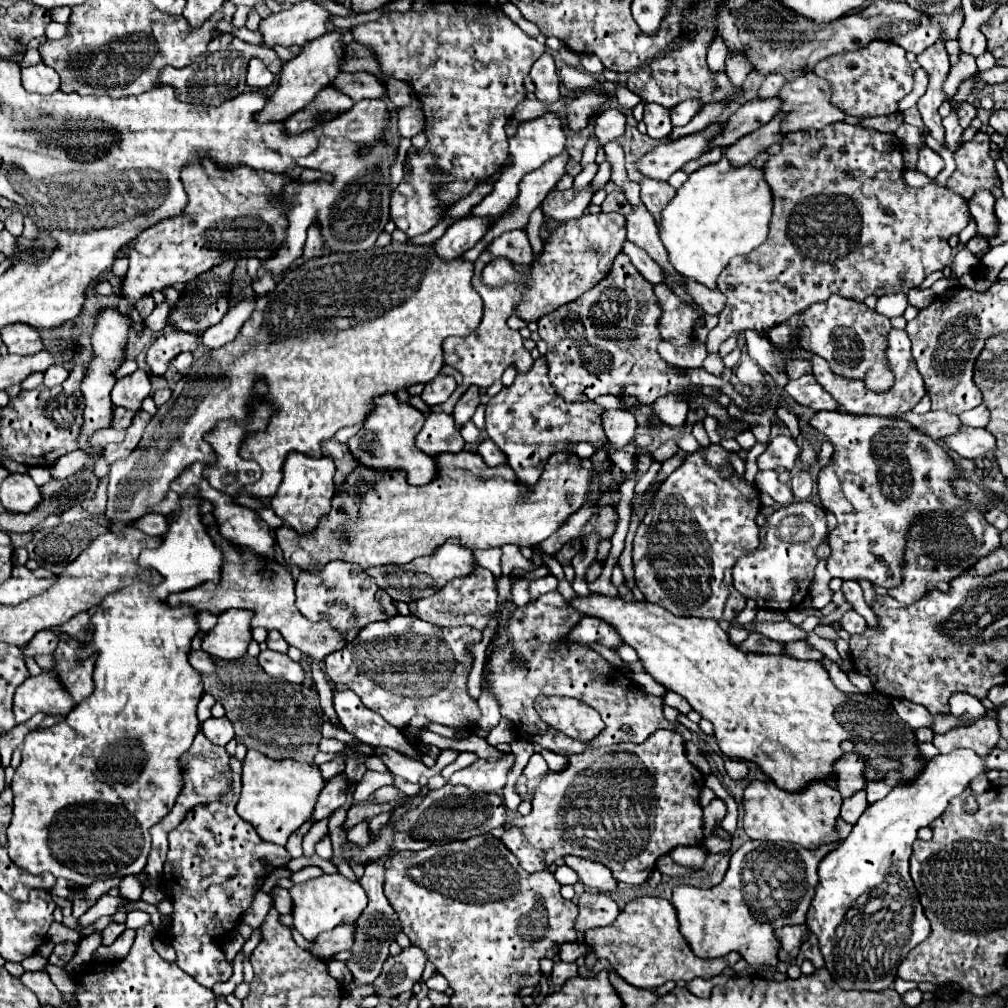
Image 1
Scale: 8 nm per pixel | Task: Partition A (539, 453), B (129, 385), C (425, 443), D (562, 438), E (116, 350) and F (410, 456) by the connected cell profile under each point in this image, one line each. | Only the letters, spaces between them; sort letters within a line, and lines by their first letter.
A D
B
C
E
F

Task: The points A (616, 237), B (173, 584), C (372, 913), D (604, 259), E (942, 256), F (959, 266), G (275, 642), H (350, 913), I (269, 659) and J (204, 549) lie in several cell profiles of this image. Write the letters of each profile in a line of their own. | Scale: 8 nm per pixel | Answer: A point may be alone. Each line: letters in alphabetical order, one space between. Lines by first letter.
A D
B J
C
E
F
G
H
I

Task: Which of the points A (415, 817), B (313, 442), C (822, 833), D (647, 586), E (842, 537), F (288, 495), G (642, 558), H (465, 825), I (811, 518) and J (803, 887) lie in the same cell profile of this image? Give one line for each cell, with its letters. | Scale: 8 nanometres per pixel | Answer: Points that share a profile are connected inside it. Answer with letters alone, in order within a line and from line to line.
A H
B
C
D G
E
F
I
J

